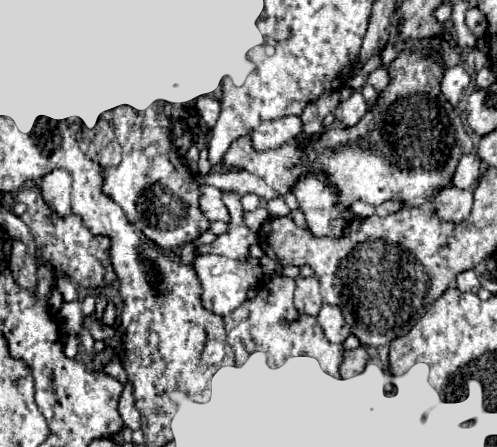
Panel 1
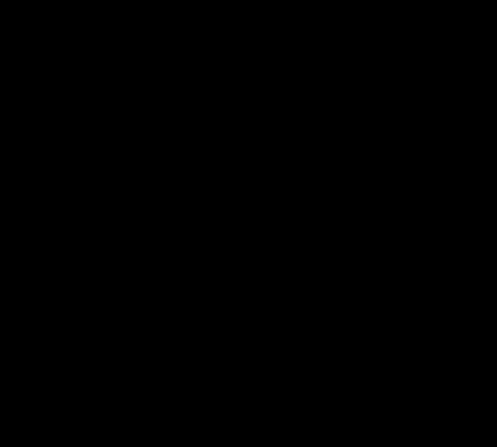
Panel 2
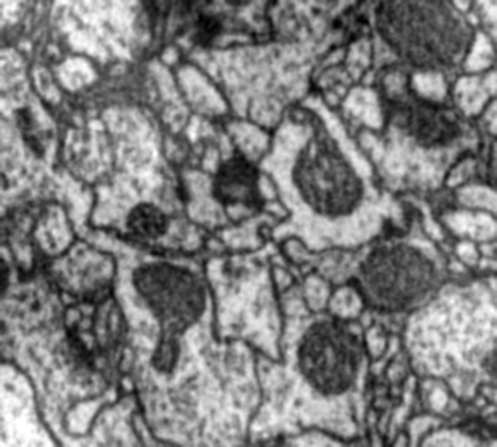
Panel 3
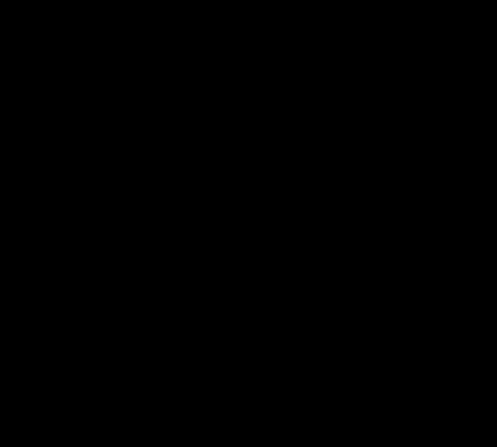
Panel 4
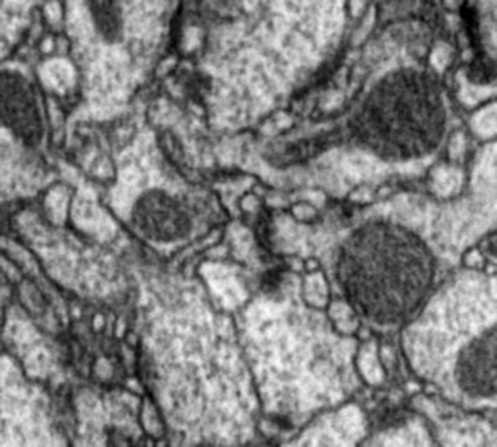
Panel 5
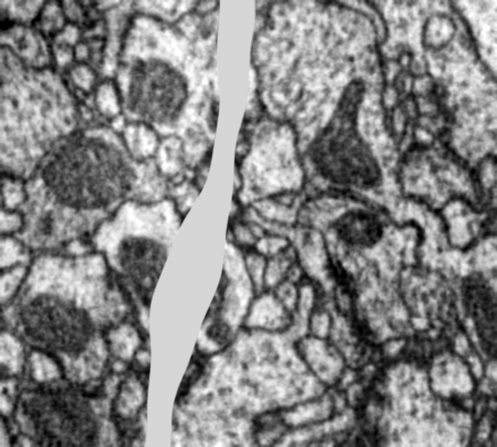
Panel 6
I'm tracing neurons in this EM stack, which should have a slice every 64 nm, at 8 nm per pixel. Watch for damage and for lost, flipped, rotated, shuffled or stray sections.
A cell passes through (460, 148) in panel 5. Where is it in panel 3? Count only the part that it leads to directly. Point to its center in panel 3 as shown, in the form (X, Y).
(465, 171)

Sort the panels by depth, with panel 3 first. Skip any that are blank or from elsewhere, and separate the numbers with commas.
3, 6, 1, 5

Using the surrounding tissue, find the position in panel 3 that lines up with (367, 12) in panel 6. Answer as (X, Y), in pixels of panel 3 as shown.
(155, 438)

